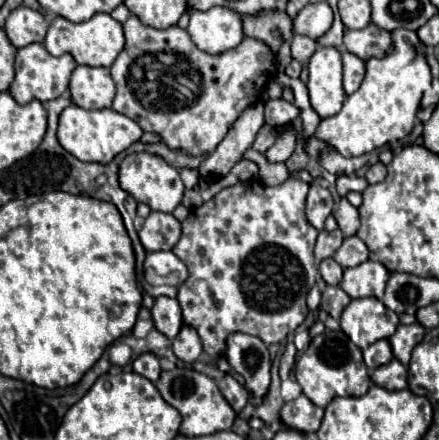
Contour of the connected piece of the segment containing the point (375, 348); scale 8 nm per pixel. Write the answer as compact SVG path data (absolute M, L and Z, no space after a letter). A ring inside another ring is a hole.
M377 340L373 346L363 350L363 358L369 370L375 370L377 366L383 366L393 360L393 352L389 348L389 340Z

